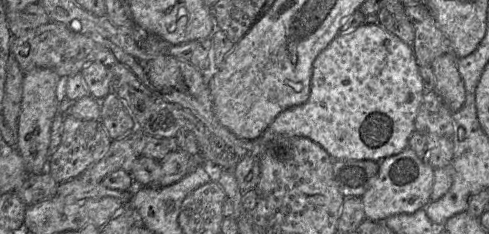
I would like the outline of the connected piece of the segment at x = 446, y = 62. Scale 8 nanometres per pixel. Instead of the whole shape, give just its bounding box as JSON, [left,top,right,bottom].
[431,52,464,113]

